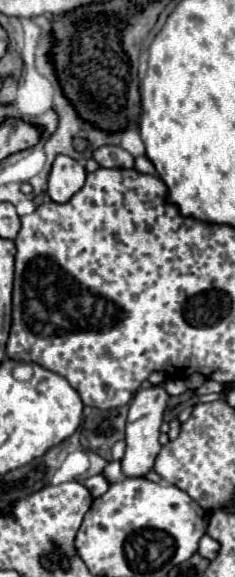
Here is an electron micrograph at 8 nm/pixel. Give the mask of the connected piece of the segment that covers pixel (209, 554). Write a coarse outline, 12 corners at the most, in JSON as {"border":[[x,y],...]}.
{"border":[[209,535],[199,541],[199,555],[213,561],[219,543]]}

